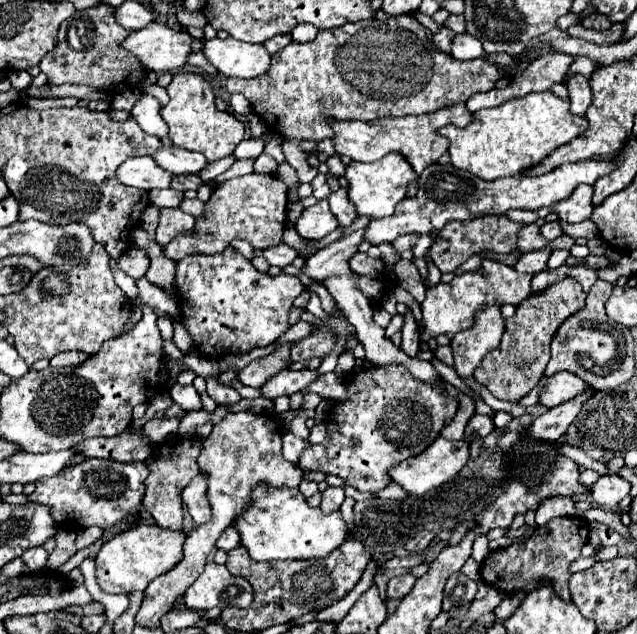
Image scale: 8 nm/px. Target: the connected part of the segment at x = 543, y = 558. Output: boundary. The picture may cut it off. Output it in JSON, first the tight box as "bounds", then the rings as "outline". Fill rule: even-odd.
{"bounds":[480,517,586,601],"outline":[[[556,517],[548,521],[544,527],[536,527],[534,535],[526,539],[524,543],[514,543],[504,549],[490,551],[490,555],[484,559],[480,567],[480,575],[488,585],[494,585],[498,591],[514,593],[522,589],[530,581],[544,581],[548,579],[556,591],[556,595],[564,601],[570,601],[568,591],[568,567],[570,563],[580,555],[580,547],[586,543],[586,537],[582,533],[582,523],[572,517]]]}

